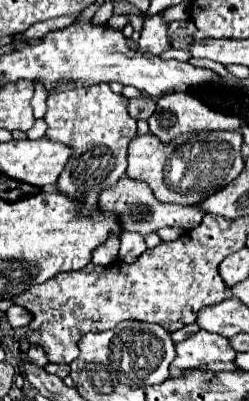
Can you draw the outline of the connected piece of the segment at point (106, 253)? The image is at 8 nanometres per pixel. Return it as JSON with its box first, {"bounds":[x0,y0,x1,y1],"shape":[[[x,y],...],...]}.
{"bounds":[91,232,119,266],"shape":[[[115,232],[109,234],[109,238],[93,250],[93,258],[91,262],[99,264],[99,266],[107,266],[107,264],[113,264],[115,260],[119,260],[119,236]]]}

